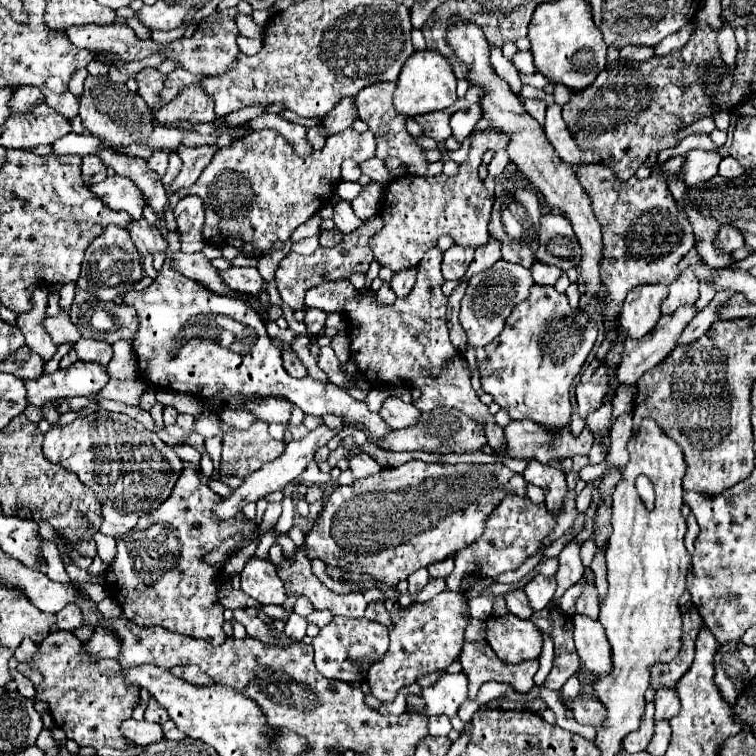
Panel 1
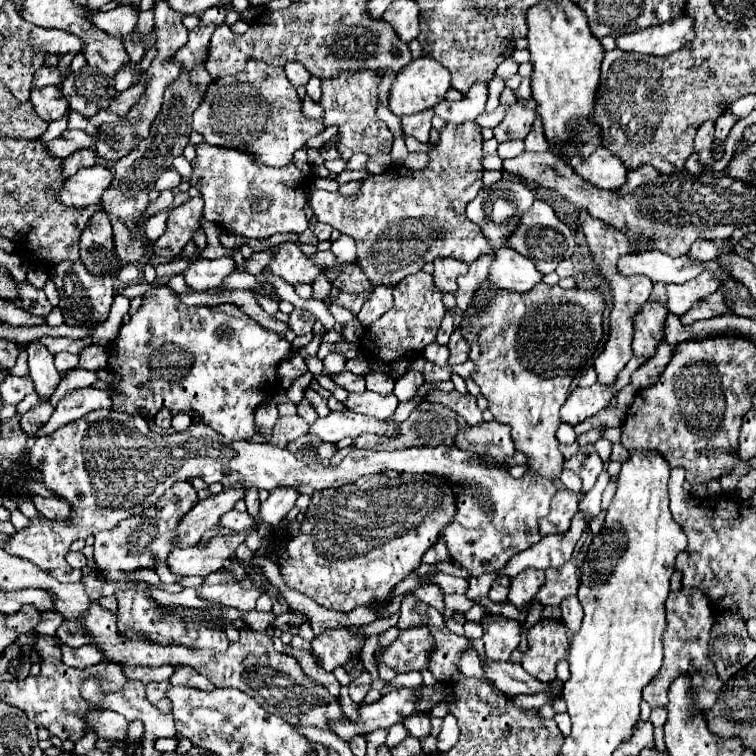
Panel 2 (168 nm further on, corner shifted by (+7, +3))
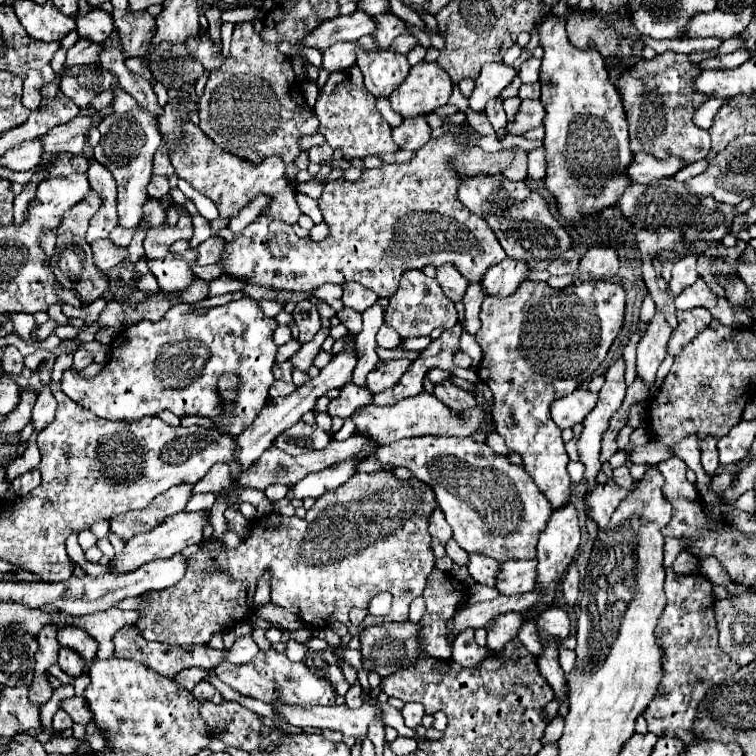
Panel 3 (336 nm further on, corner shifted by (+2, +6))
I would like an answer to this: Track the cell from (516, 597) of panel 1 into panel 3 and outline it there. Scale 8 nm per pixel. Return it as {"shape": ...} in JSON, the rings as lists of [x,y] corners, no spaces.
{"shape":[[[471,553],[469,555],[469,573],[471,577],[475,577],[477,583],[487,585],[487,587],[495,587],[497,583],[497,573],[499,573],[499,561],[491,559],[491,557],[479,557],[479,553]]]}

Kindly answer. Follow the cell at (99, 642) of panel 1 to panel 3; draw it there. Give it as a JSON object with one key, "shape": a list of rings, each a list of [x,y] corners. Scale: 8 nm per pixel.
{"shape":[[[61,647],[59,649],[59,667],[71,675],[71,677],[79,677],[85,669],[85,661],[83,657],[79,657],[79,653],[75,653],[73,649],[67,649],[67,647]]]}

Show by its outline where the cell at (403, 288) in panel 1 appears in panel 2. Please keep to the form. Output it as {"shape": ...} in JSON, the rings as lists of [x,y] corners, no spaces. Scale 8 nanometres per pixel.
{"shape":[[[378,286],[370,300],[362,306],[358,320],[362,322],[364,328],[370,328],[372,322],[376,322],[382,314],[386,314],[392,308],[392,286]]]}

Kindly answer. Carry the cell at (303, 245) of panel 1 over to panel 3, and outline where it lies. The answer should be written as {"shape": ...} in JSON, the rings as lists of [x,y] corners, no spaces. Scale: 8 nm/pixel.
{"shape":[[[223,261],[213,263],[213,265],[207,265],[207,267],[197,267],[197,265],[195,265],[195,277],[199,277],[199,279],[207,279],[207,281],[213,281],[213,279],[217,279],[219,275],[223,275],[223,269],[225,269]]]}

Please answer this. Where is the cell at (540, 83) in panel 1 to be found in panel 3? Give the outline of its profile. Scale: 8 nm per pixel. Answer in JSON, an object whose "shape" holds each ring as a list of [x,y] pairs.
{"shape":[[[425,115],[403,119],[403,123],[393,129],[393,139],[401,149],[421,149],[431,139],[431,127]]]}

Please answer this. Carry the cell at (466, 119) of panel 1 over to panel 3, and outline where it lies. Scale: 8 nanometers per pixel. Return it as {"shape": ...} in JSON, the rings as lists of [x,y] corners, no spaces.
{"shape":[[[483,65],[479,77],[475,79],[475,91],[469,97],[469,107],[473,111],[483,111],[489,99],[497,99],[501,91],[513,81],[515,69],[511,65]]]}

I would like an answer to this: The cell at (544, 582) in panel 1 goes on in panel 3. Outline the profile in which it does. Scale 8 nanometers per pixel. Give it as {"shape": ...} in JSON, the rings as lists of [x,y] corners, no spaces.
{"shape":[[[537,559],[501,563],[497,589],[503,595],[517,595],[535,589],[537,585]]]}

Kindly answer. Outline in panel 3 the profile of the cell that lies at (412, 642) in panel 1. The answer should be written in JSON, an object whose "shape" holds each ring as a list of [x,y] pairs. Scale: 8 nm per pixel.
{"shape":[[[359,683],[351,685],[351,689],[349,689],[347,695],[345,695],[345,703],[347,703],[351,709],[355,709],[355,707],[359,707],[363,701],[365,701],[365,699],[363,699],[363,689],[361,689],[361,685],[359,685]]]}

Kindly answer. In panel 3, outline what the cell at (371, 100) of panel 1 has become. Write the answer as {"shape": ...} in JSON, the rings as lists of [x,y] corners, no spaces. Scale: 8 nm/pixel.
{"shape":[[[357,65],[347,71],[329,75],[327,83],[319,91],[313,111],[319,119],[319,133],[345,159],[385,155],[385,153],[395,153],[399,149],[391,137],[391,127],[383,121],[383,117],[375,107],[375,97],[365,89],[363,73]]]}

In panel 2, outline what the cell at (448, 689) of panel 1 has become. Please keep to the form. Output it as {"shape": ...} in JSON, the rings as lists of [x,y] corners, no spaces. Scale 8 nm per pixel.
{"shape":[[[402,688],[382,696],[378,702],[362,704],[358,708],[358,720],[342,718],[330,724],[330,730],[340,736],[344,742],[350,742],[354,736],[366,736],[378,728],[388,730],[392,724],[402,722],[406,716],[416,714],[416,696],[414,690]]]}

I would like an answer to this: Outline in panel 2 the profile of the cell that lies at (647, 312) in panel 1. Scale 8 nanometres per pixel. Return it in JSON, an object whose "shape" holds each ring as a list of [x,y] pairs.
{"shape":[[[654,284],[650,300],[634,318],[634,356],[648,360],[654,356],[658,344],[664,340],[666,320],[666,284]]]}

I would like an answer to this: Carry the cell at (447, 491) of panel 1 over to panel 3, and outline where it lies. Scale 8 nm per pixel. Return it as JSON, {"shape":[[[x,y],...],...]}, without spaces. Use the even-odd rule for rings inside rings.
{"shape":[[[391,471],[375,473],[355,473],[341,487],[321,495],[315,505],[307,511],[305,519],[283,517],[279,513],[269,513],[253,521],[249,537],[237,549],[227,549],[225,553],[213,551],[209,539],[203,539],[203,551],[189,559],[187,575],[173,587],[163,591],[145,593],[147,607],[141,609],[141,617],[135,623],[147,641],[161,641],[169,645],[207,645],[211,633],[233,629],[231,625],[245,619],[245,603],[253,605],[257,577],[269,569],[271,571],[271,603],[285,607],[287,611],[299,615],[315,629],[323,629],[341,621],[347,625],[349,633],[357,637],[369,625],[381,625],[391,621],[407,621],[409,603],[423,593],[425,581],[435,567],[433,551],[429,549],[429,517],[437,507],[435,493],[429,485],[419,479],[397,479]],[[381,591],[393,593],[391,613],[385,617],[367,615],[359,625],[349,621],[349,611],[359,607],[367,609],[371,597]]]}

